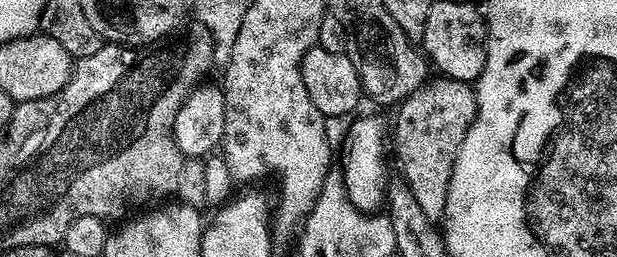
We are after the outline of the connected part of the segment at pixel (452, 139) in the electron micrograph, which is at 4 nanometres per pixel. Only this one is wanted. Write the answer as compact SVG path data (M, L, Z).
M436 75L408 91L398 105L395 116L395 160L399 163L402 179L417 197L425 218L442 221L445 198L449 194L449 178L461 142L475 120L474 87L468 81Z

